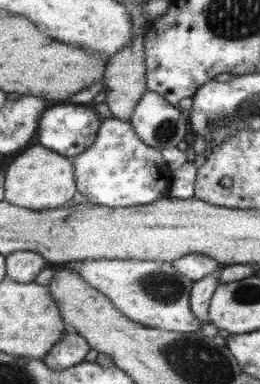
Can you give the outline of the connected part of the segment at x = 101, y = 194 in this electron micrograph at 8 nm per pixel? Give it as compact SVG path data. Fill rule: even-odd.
M105 118L100 123L99 137L83 154L74 157L75 179L80 193L88 197L90 203L106 207L143 206L153 201L169 197L171 170L167 167L159 149L146 145L134 131L132 124L116 118Z

